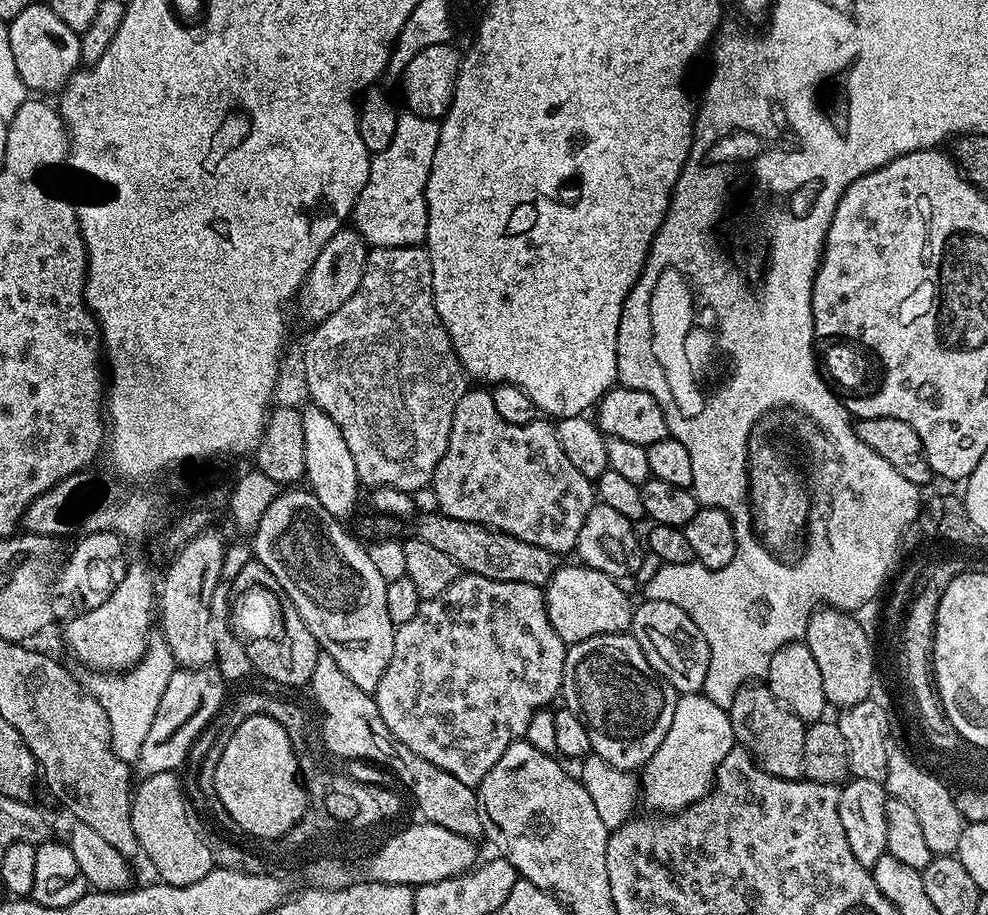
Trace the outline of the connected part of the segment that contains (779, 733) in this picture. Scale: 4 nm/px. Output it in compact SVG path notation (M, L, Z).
M767 683L743 684L734 694L734 702L726 710L730 718L733 741L756 757L756 763L770 774L787 780L798 780L804 775L802 749L806 747L806 724L787 706L778 702Z

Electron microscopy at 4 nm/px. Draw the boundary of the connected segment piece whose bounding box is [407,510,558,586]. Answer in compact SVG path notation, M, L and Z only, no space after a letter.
M426 512L411 517L409 537L430 542L434 550L442 550L465 573L490 578L498 582L522 582L523 584L547 585L548 579L556 573L557 553L542 550L542 546L530 546L522 538L514 538L495 528L487 528L474 522L462 522L458 518L445 516L443 512Z

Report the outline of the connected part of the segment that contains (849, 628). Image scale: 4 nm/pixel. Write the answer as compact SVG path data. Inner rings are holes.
M821 606L813 612L803 638L810 654L814 654L814 662L818 662L818 670L822 673L822 690L826 690L829 705L836 710L843 710L869 699L873 695L872 679L877 679L878 676L878 656L874 651L874 640L872 642L867 630L856 618L855 615L841 612L839 608Z

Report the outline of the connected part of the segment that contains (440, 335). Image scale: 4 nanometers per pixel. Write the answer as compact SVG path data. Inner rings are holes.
M413 246L410 248L372 248L368 254L366 270L362 274L362 282L358 290L347 302L342 302L330 318L326 318L321 324L311 329L312 337L304 348L304 384L312 395L311 403L321 408L342 430L342 438L346 438L346 446L354 458L356 473L361 485L369 489L382 486L394 486L403 492L415 494L420 488L429 487L432 483L432 475L442 462L442 454L446 454L446 446L450 438L450 426L454 422L454 406L462 398L466 391L466 373L454 346L450 342L450 334L446 334L446 326L442 326L442 318L438 318L438 310L434 310L434 294L432 293L432 267L428 257L427 247Z

